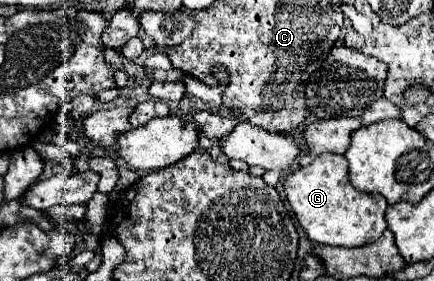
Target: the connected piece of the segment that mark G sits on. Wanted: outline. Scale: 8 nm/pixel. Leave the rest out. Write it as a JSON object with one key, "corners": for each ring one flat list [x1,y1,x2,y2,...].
{"corners":[[318,155,318,159,314,159,308,167,300,167,286,177,284,191,302,229,310,241,318,245,364,247,366,243,374,243,374,239,378,239,388,227,384,219,388,209,386,199,382,199,382,195,368,195,350,185,348,161,344,155]]}

